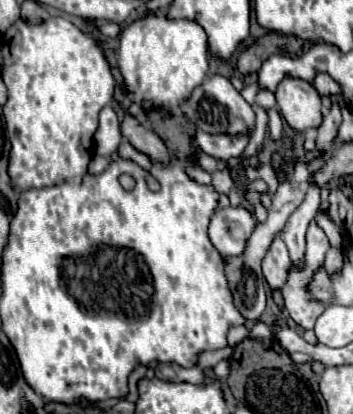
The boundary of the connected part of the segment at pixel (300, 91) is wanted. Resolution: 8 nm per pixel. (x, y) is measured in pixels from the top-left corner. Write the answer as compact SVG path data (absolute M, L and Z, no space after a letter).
M287 76L287 80L279 82L275 98L283 118L297 132L321 124L321 98L311 82Z

